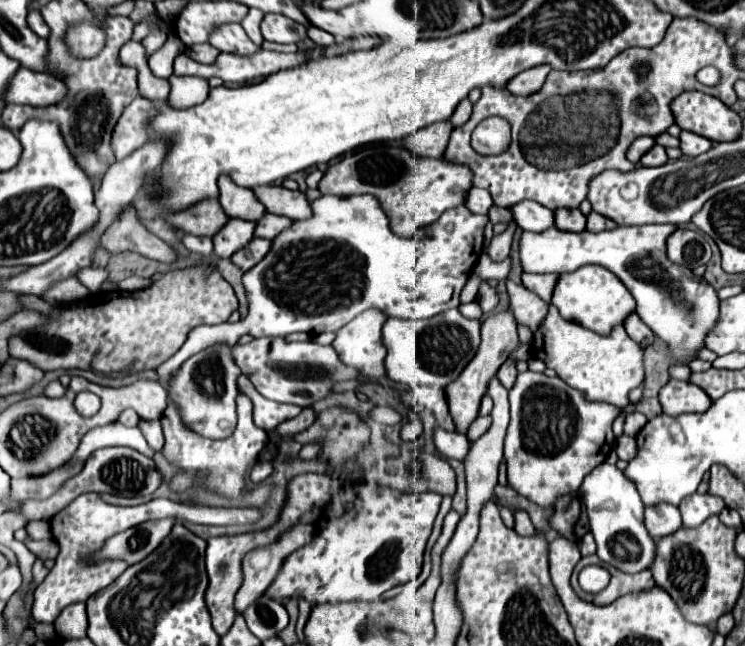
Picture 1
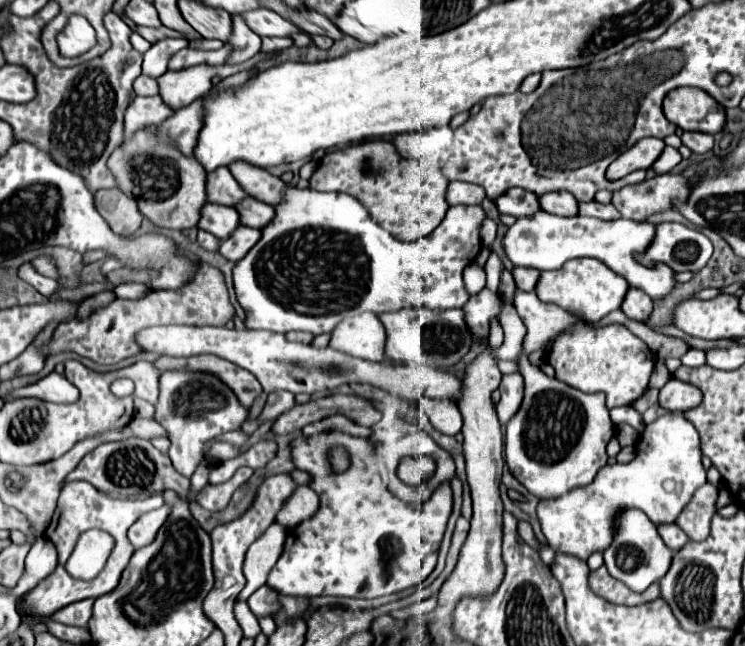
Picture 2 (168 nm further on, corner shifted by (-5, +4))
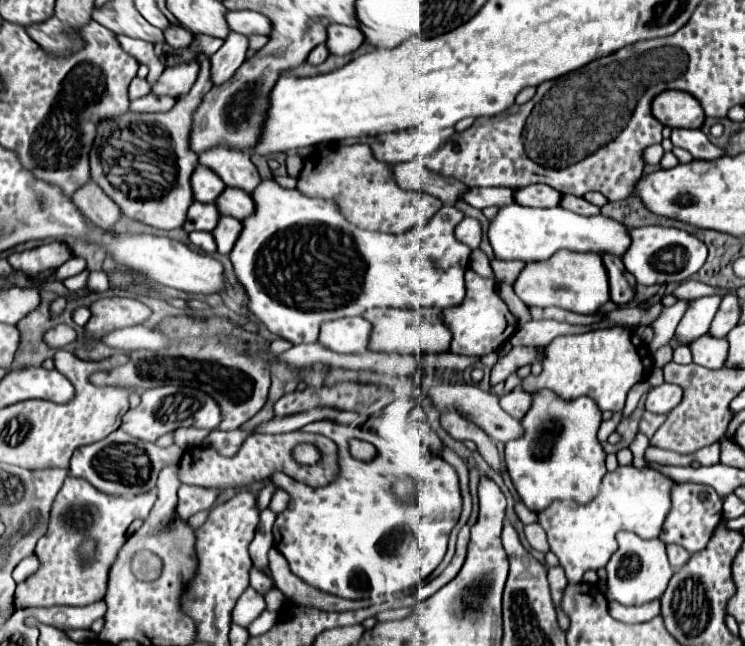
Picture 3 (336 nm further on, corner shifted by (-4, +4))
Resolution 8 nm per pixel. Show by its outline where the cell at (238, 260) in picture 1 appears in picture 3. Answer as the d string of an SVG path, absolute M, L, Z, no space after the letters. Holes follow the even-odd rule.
M221 217L217 227L213 229L213 237L217 241L217 251L221 255L229 255L231 247L235 247L239 235L243 231L243 223L233 217Z

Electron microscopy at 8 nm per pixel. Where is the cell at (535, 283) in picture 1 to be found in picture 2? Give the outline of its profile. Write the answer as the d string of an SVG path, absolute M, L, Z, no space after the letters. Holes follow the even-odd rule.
M514 267L512 275L514 275L516 287L520 291L534 291L534 283L538 281L540 273L536 269L528 269L528 267Z

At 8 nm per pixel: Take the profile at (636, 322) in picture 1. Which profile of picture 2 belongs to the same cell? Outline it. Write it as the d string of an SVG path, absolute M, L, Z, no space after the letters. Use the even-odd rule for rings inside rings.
M630 287L626 291L626 297L622 301L622 307L620 307L630 319L636 319L636 321L646 321L646 317L650 315L652 311L652 299L642 291L642 289L636 289L636 287Z

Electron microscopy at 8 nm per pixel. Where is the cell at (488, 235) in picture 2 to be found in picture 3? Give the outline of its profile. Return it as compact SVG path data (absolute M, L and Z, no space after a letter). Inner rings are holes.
M465 217L465 219L457 225L457 229L455 229L455 237L457 237L461 243L469 245L471 249L477 249L477 247L479 247L481 235L483 235L481 223L479 223L477 219L473 219L473 217Z

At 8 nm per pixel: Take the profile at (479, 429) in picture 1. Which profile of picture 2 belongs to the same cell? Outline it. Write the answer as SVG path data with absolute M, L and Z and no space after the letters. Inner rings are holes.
M512 373L512 375L504 375L502 383L500 383L500 401L496 405L496 413L502 425L506 425L518 411L522 397L524 397L524 379L520 373Z

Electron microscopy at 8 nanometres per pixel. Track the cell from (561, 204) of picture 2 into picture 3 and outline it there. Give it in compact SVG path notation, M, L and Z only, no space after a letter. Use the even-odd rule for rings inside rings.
M529 185L515 191L515 201L523 207L557 207L561 193L549 185Z

